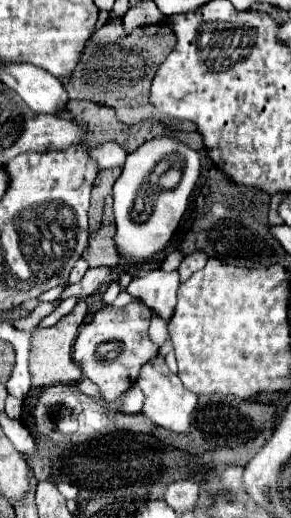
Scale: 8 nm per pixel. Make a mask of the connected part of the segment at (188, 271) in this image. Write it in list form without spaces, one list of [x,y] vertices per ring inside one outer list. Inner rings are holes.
[[[197,250],[197,252],[189,254],[189,256],[185,256],[183,262],[181,262],[181,266],[177,268],[179,274],[181,274],[181,282],[185,282],[193,272],[201,270],[201,268],[205,266],[205,262],[207,262],[207,254],[201,252],[201,250]]]

